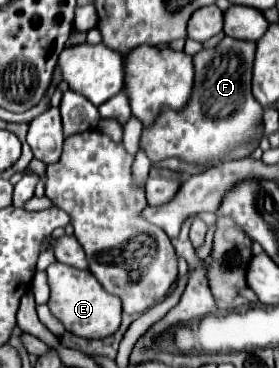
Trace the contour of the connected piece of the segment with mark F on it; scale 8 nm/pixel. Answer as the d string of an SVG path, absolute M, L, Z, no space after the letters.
M225 37L215 49L203 49L193 57L195 63L195 91L191 95L191 107L187 111L163 111L163 119L151 127L151 131L143 129L141 149L147 151L149 159L157 163L167 157L181 157L187 163L211 163L211 159L219 159L227 147L235 147L235 143L245 143L247 139L259 139L263 127L263 107L251 95L251 65L255 55L255 43L239 41Z

